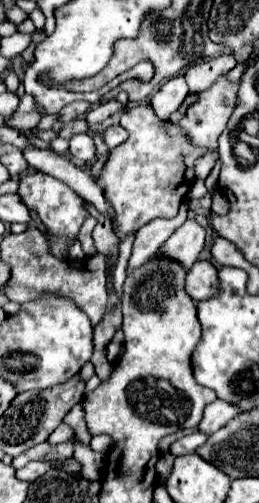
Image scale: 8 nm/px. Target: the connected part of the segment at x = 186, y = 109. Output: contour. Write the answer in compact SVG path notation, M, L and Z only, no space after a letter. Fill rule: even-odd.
M224 75L210 89L202 91L200 95L188 95L184 99L184 103L180 105L180 109L178 109L176 125L184 129L184 133L192 139L192 143L196 143L198 147L206 147L208 149L208 153L202 155L196 161L196 177L198 179L206 179L208 173L212 171L216 159L218 159L218 153L216 153L218 151L218 137L224 131L224 127L228 123L228 117L232 115L232 109L236 105L236 91L238 91L238 81L236 83L228 83L226 75Z

